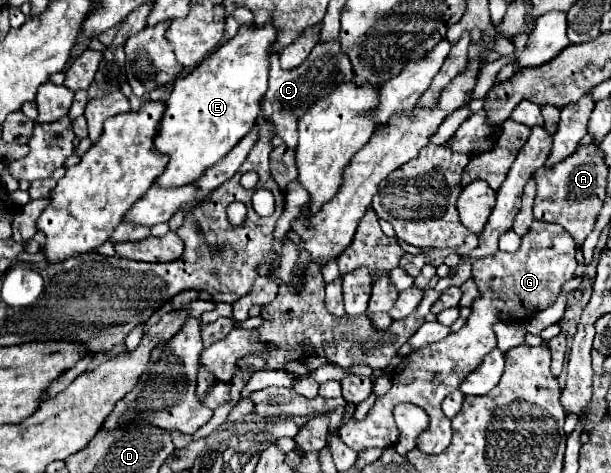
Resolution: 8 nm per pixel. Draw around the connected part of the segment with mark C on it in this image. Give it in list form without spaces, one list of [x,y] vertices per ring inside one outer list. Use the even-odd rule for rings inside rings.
[[[326,42],[316,44],[306,58],[306,62],[292,70],[282,70],[278,54],[270,56],[270,78],[268,78],[268,92],[262,98],[262,116],[274,124],[276,134],[284,140],[286,146],[295,149],[298,144],[298,120],[308,112],[308,108],[332,94],[338,84],[352,80],[352,66],[346,54],[340,52],[340,42]]]

